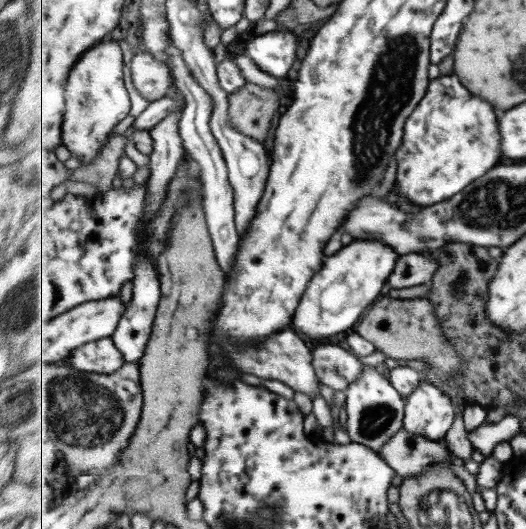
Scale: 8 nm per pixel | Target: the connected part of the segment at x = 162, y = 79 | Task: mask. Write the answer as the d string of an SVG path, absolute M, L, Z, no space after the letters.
M151 52L136 54L130 64L133 87L149 103L170 95L172 69Z

